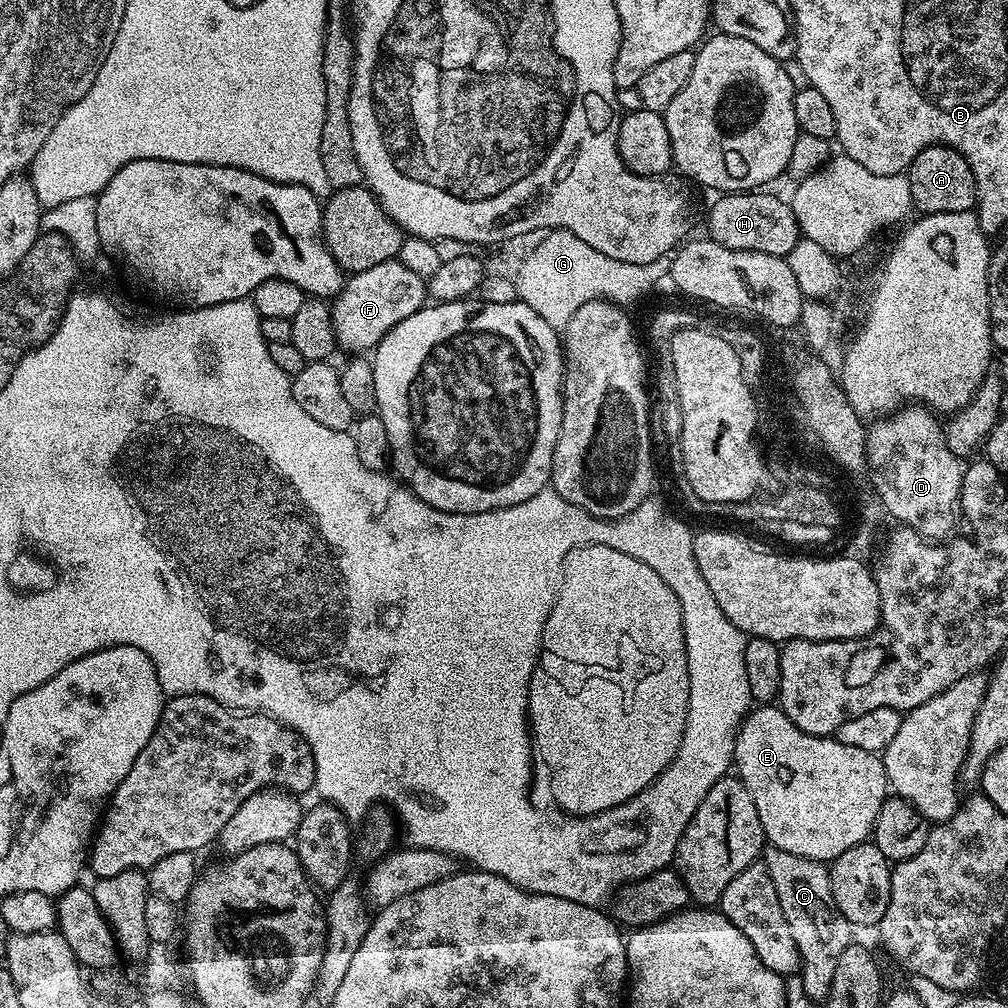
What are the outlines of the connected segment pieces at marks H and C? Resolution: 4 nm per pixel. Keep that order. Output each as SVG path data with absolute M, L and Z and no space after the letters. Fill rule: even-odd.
M768 190L720 194L715 199L708 212L707 235L723 248L732 252L761 252L786 257L802 239L789 201L771 196Z
M771 846L765 847L762 863L774 882L774 890L778 890L782 914L786 914L790 934L794 934L794 942L798 946L800 984L810 999L827 1001L838 958L842 958L842 950L846 950L854 940L853 925L836 909L828 868L819 860L802 858L802 854L790 854L790 850L778 850Z

